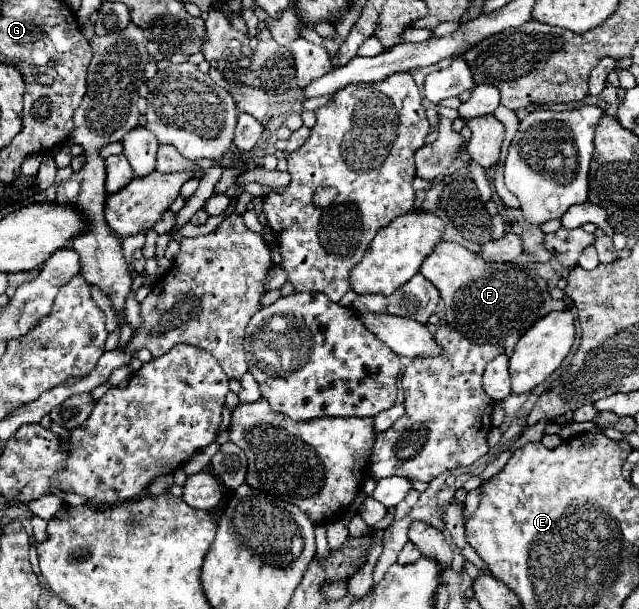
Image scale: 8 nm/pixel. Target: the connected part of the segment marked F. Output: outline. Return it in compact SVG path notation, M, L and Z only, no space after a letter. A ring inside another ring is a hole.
M440 240L432 254L422 262L420 274L438 288L442 300L446 302L444 320L448 324L472 342L502 344L508 356L520 336L534 322L548 312L566 310L564 300L550 298L546 282L532 268L484 262L478 254L456 242Z

